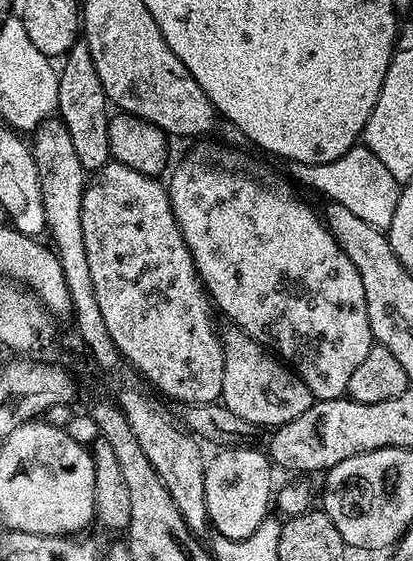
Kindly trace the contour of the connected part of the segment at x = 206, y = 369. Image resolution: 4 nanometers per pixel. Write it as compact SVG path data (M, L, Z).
M110 161L102 170L93 176L92 182L87 186L82 198L82 228L84 229L84 253L88 253L88 270L92 272L92 289L96 293L96 302L100 304L100 314L104 316L104 325L108 325L108 333L118 347L118 354L126 359L151 383L151 388L159 387L161 394L167 400L175 399L181 405L197 405L199 403L216 403L221 400L222 386L224 385L224 363L226 361L226 348L223 336L218 335L214 328L214 315L216 308L206 290L206 286L198 274L194 264L194 257L190 252L182 229L174 216L170 204L170 192L165 186L158 184L159 180L152 175L145 175L123 163Z

